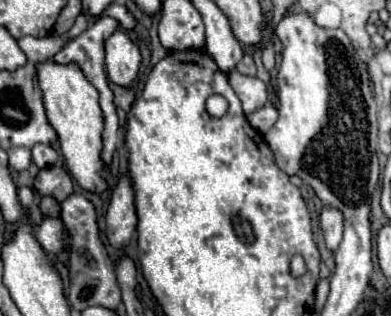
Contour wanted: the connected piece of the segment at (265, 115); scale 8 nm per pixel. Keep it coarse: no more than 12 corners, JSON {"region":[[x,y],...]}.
{"region":[[273,105],[247,115],[259,133],[267,133],[279,113]]}

